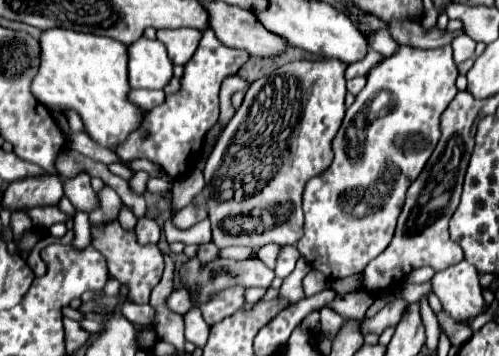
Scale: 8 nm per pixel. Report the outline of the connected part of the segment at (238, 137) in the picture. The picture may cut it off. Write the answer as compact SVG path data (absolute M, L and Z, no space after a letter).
M301 60L301 62L291 62L291 64L285 64L277 70L273 70L269 76L263 76L259 80L255 80L247 92L245 92L245 100L241 104L241 108L235 112L235 116L229 120L229 124L225 126L225 130L221 132L211 156L207 158L207 164L205 164L205 188L201 192L203 196L203 202L209 210L209 220L211 220L211 226L213 226L213 242L217 248L225 248L225 246L249 246L249 248L255 248L259 250L261 246L269 244L269 242L275 242L275 244L297 244L299 238L303 236L303 230L301 228L301 196L303 196L303 188L307 184L307 180L311 180L313 176L319 176L323 172L323 168L327 168L333 160L333 138L335 134L339 132L341 128L341 122L343 122L343 116L345 116L345 78L343 78L343 72L345 72L347 64L343 64L341 60L321 60L321 62L309 62L309 60Z

